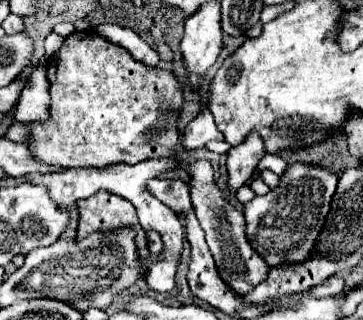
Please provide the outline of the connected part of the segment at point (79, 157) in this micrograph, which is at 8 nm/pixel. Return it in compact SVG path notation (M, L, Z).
M75 31L73 35L69 35L63 43L63 47L49 57L47 63L47 79L51 81L51 111L49 111L49 119L47 123L27 123L29 129L29 141L27 147L33 153L33 157L45 165L55 165L55 167L107 167L111 163L139 163L145 159L155 159L155 157L173 157L177 161L181 161L181 157L177 153L187 153L183 151L183 141L181 141L181 131L177 127L179 123L179 107L185 105L185 97L183 97L183 87L185 83L181 83L181 79L173 73L173 71L165 71L161 67L149 67L143 65L141 61L133 59L133 55L119 47L109 43L107 39L103 39L101 35L93 33L93 31Z

